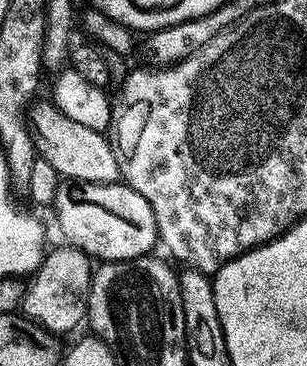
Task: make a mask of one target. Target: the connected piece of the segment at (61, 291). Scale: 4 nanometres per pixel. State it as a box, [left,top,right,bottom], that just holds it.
[23,246,95,334]

